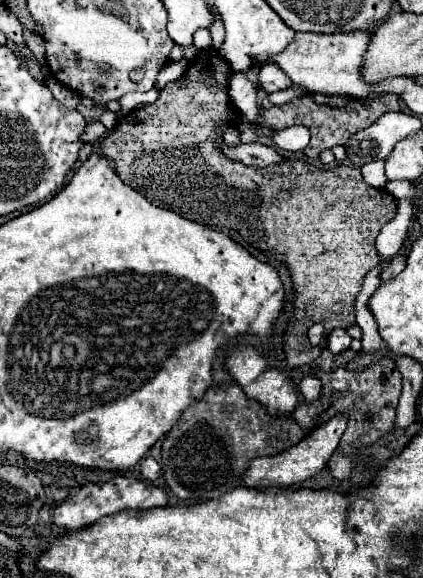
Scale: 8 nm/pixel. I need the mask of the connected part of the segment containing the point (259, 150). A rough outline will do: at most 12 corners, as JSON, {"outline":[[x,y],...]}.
{"outline":[[261,142],[223,152],[247,166],[273,166],[285,158]]}

